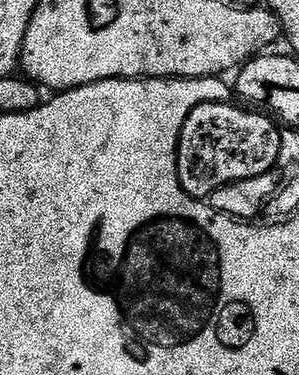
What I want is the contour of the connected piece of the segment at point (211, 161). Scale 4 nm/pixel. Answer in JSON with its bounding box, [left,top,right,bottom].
[178,101,282,200]

